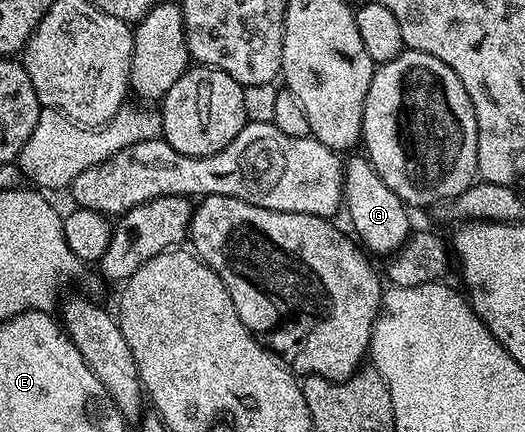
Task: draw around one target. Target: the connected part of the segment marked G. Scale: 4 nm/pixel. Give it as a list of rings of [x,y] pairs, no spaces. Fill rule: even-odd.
[[[367,157],[347,159],[344,162],[344,205],[352,217],[351,233],[358,239],[365,251],[383,256],[391,256],[404,247],[413,233],[412,218],[409,207],[390,188],[386,188],[386,180],[378,176],[378,172]]]

